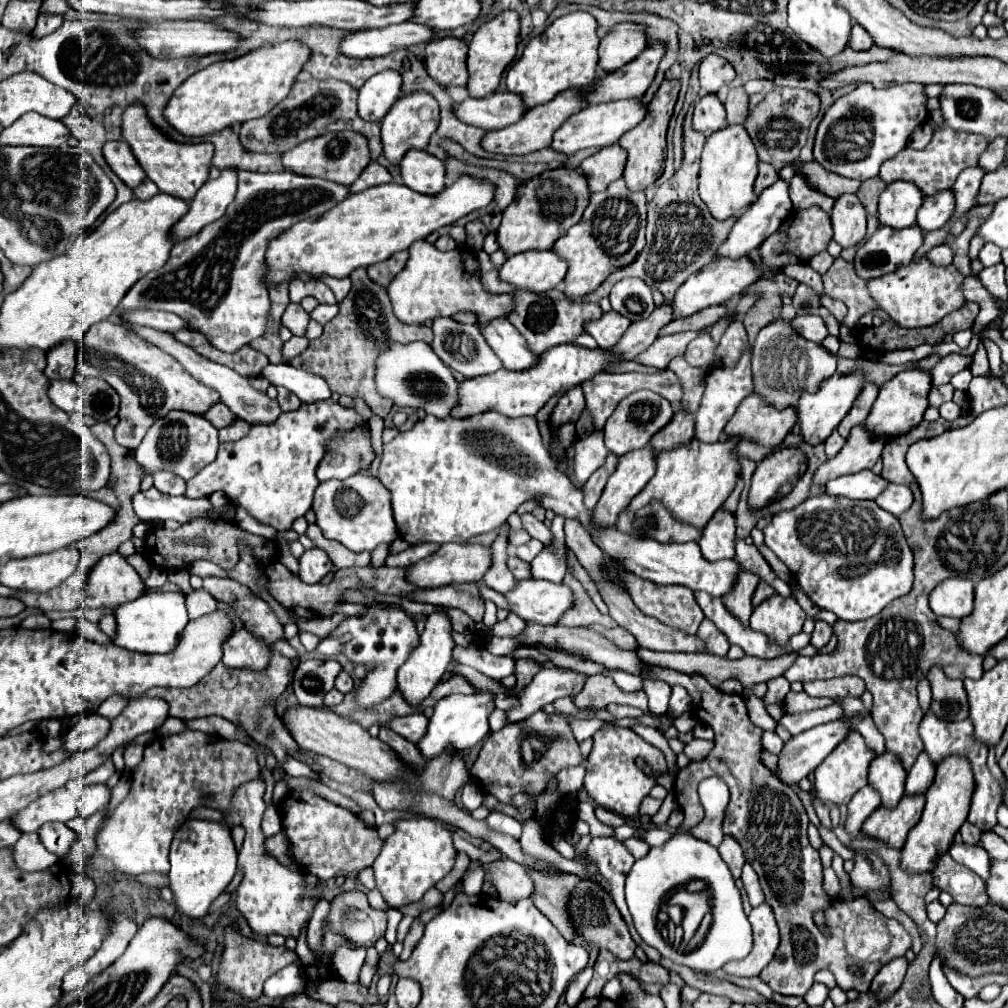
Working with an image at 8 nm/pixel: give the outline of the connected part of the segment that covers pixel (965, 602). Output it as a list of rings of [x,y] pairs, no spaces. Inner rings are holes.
[[[948,579],[936,585],[930,595],[930,607],[934,615],[948,615],[962,619],[970,615],[974,601],[974,583],[970,579]]]

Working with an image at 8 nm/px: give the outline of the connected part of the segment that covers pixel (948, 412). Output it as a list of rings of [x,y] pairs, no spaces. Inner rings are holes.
[[[948,401],[940,407],[940,415],[942,419],[948,419],[948,421],[954,421],[958,415],[960,415],[960,407],[954,403],[954,401]]]

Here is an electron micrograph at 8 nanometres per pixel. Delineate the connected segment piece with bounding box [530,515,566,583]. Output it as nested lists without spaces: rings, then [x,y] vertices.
[[[564,517],[552,519],[552,545],[544,545],[544,549],[530,563],[534,579],[546,579],[552,583],[562,583],[566,573],[566,541],[564,541]]]

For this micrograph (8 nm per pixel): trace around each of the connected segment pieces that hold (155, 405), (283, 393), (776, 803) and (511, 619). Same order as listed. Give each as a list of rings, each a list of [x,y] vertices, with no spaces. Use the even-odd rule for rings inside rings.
[[[108,321],[92,325],[82,343],[78,343],[76,371],[84,377],[100,377],[116,389],[122,399],[118,413],[120,423],[114,427],[116,441],[130,451],[140,445],[152,421],[164,417],[168,411],[182,409],[202,415],[220,399],[216,389],[200,385],[196,379],[188,377],[188,373],[184,373],[184,367],[174,357],[168,357],[168,353],[156,349],[134,333],[124,333],[124,329],[108,325]]]
[[[276,387],[276,391],[278,391],[276,399],[278,399],[282,411],[294,411],[300,405],[300,399],[292,391],[288,391],[286,387]]]
[[[638,659],[638,663],[640,663],[640,677],[652,677],[652,679],[656,677],[670,685],[686,687],[686,691],[692,697],[694,715],[706,725],[710,725],[714,731],[716,747],[712,749],[710,757],[712,759],[716,757],[728,765],[728,773],[720,777],[730,789],[730,805],[726,809],[722,829],[724,833],[734,835],[736,841],[740,841],[746,861],[758,873],[762,891],[766,895],[768,905],[772,905],[774,909],[776,923],[780,927],[780,937],[782,937],[774,959],[764,967],[760,977],[776,993],[804,997],[804,993],[808,993],[808,989],[814,983],[816,971],[830,969],[836,977],[836,983],[844,991],[848,989],[856,989],[858,993],[868,991],[880,967],[904,955],[912,947],[912,939],[896,919],[884,919],[892,937],[892,945],[884,953],[884,961],[852,965],[854,959],[848,955],[844,945],[844,927],[848,921],[864,913],[864,899],[860,897],[854,903],[846,903],[846,905],[830,903],[832,909],[828,913],[826,907],[830,897],[826,895],[822,887],[820,855],[808,841],[810,821],[808,821],[806,809],[800,797],[796,795],[796,791],[760,761],[760,755],[764,751],[762,747],[764,731],[750,721],[744,697],[718,691],[700,673],[680,673],[670,667],[646,663],[642,659]],[[818,911],[826,911],[824,917],[826,917],[830,935],[824,935],[814,923],[814,913]]]
[[[510,613],[504,621],[498,621],[492,627],[492,633],[496,637],[518,637],[522,631],[526,629],[526,621],[522,621],[520,617],[516,617],[514,613]]]

